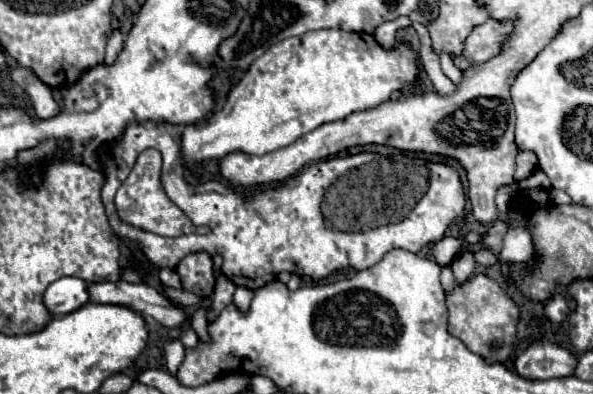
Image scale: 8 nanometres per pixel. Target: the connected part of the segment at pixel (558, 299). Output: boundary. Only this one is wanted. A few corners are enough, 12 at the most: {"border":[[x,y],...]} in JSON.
{"border":[[555,294],[545,304],[551,322],[561,322],[569,314],[563,294]]}

